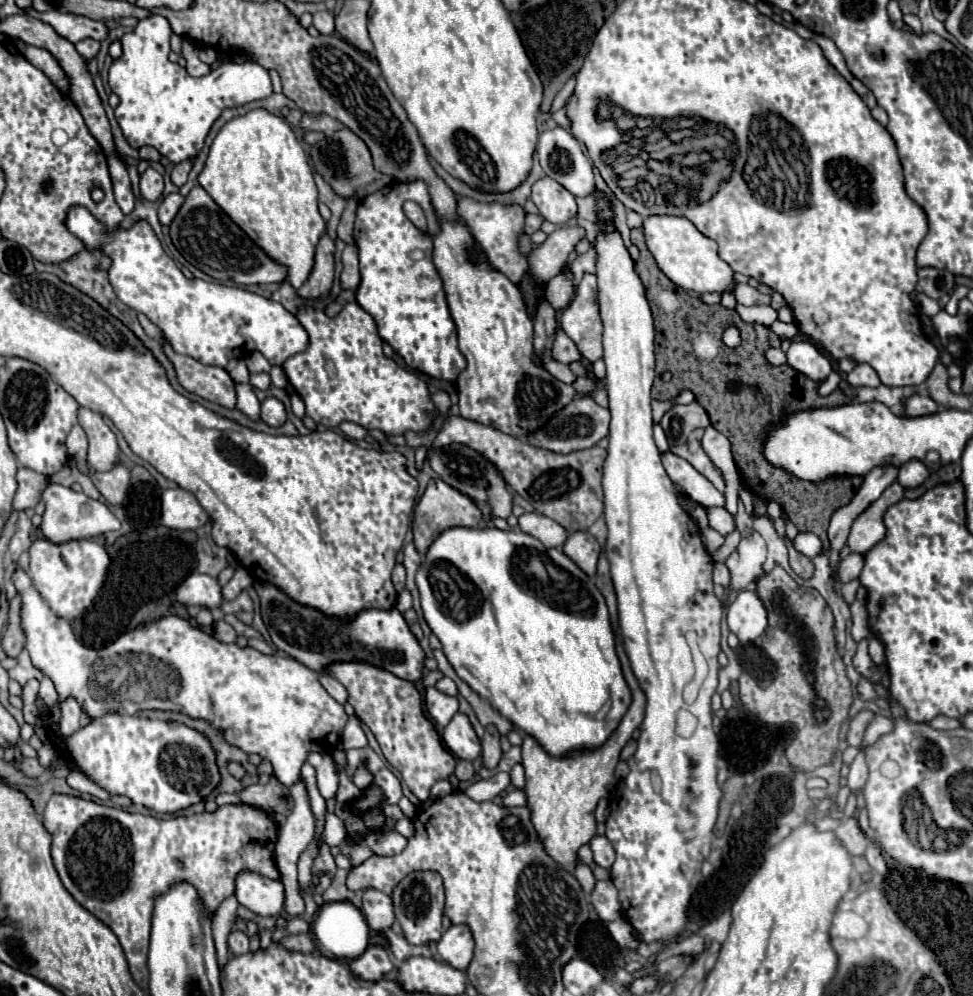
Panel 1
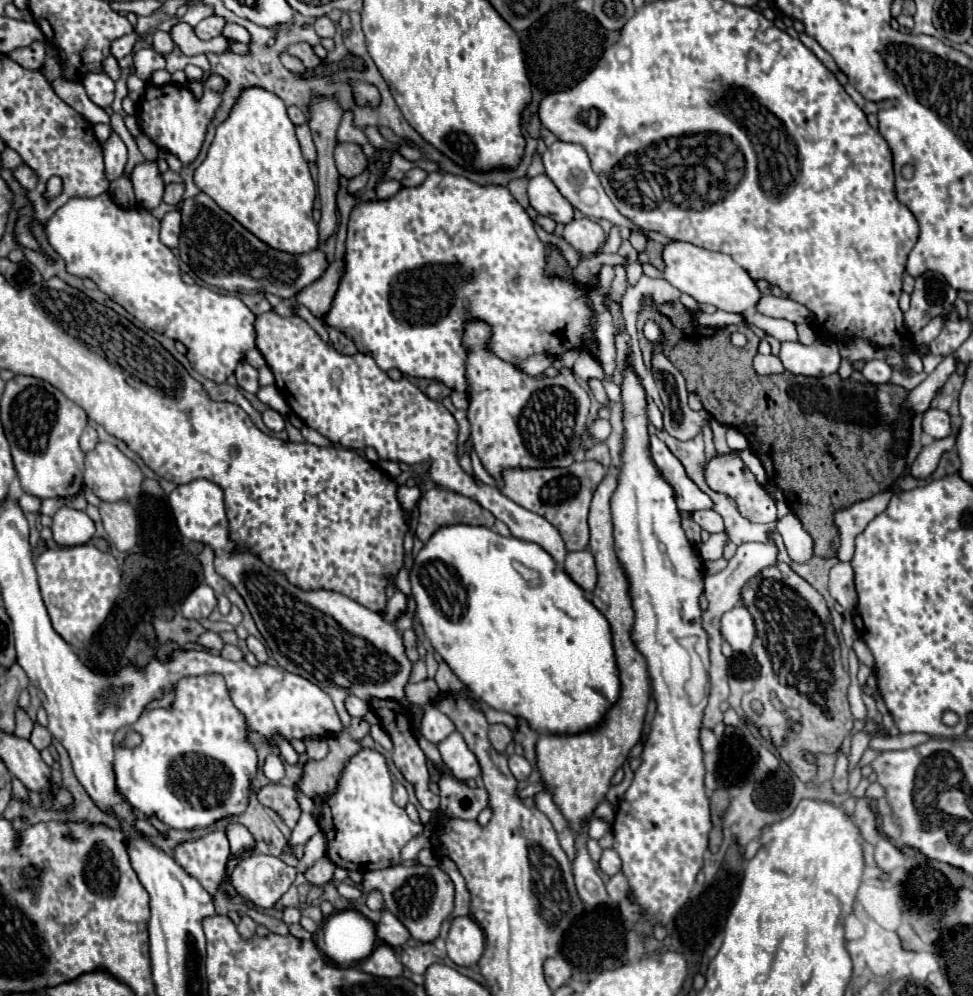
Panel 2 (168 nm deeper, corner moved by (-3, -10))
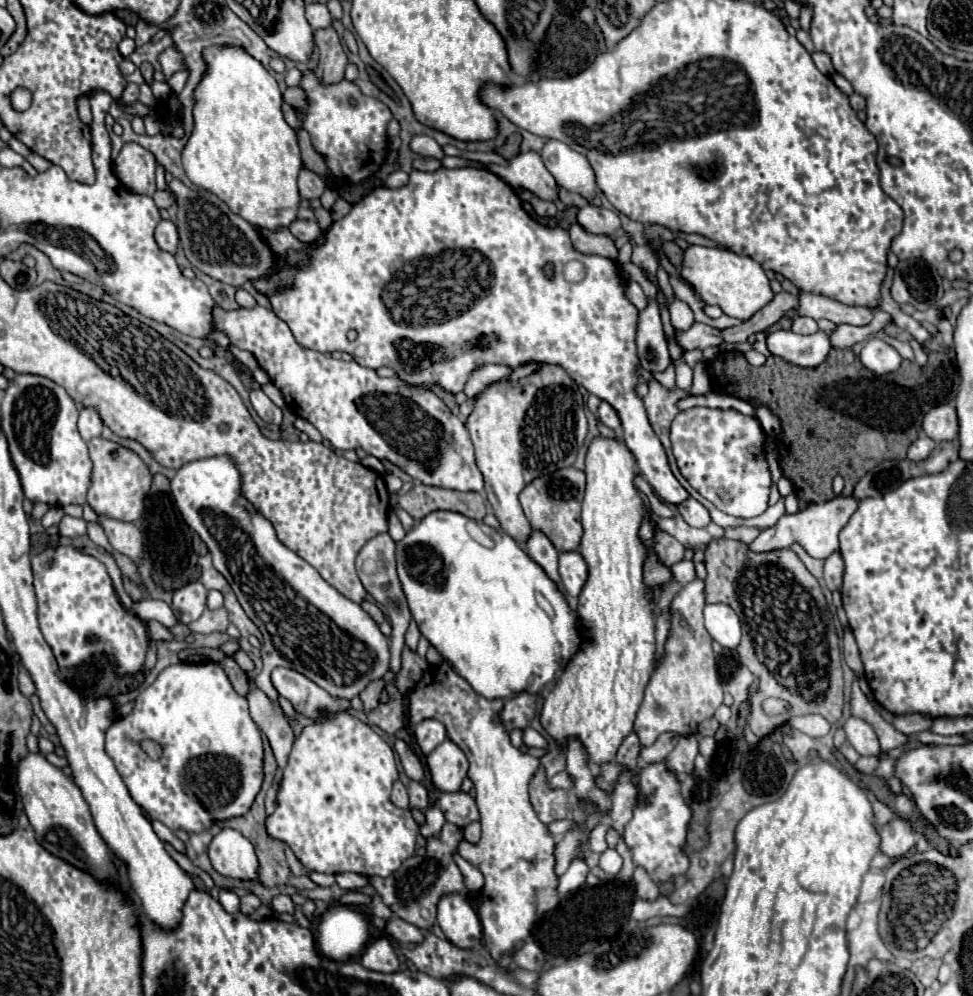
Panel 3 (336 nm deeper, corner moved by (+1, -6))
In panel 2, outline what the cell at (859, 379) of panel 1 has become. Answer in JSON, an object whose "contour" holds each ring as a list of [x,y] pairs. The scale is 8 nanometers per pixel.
{"contour":[[[868,361],[862,369],[862,375],[866,377],[866,381],[870,383],[888,383],[890,375],[892,375],[892,367],[884,361]]]}

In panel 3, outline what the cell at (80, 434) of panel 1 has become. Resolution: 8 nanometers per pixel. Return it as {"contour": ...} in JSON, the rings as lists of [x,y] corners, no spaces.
{"contour":[[[82,407],[80,417],[78,417],[78,431],[84,441],[90,441],[94,437],[100,437],[102,433],[102,419],[94,407]]]}

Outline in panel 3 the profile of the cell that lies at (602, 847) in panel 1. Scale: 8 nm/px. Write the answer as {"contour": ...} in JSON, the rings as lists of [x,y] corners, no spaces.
{"contour":[[[606,849],[600,857],[600,869],[604,873],[610,873],[610,875],[616,875],[620,869],[622,869],[622,857],[618,855],[616,849]]]}

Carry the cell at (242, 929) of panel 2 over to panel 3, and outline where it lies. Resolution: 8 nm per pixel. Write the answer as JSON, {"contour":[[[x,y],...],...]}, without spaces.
{"contour":[[[246,893],[246,895],[242,897],[240,911],[242,911],[244,915],[250,915],[250,913],[252,913],[252,911],[256,911],[260,905],[262,905],[262,903],[260,903],[260,899],[258,899],[256,895],[252,895],[252,893]]]}

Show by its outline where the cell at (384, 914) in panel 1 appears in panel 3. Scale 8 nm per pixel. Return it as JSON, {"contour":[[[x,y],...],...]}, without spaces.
{"contour":[[[398,917],[388,919],[386,931],[388,931],[392,937],[396,937],[398,941],[404,941],[404,943],[414,943],[414,945],[418,945],[418,943],[424,941],[424,933],[422,933],[418,927],[414,927],[412,923],[406,923],[406,921],[398,919]]]}

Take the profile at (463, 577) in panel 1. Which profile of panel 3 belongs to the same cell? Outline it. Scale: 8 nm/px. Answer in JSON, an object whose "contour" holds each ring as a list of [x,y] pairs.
{"contour":[[[432,511],[396,543],[396,567],[402,591],[406,595],[410,613],[418,623],[420,633],[438,649],[448,665],[460,673],[486,699],[508,699],[520,689],[540,693],[556,673],[564,669],[570,657],[580,647],[578,617],[570,609],[564,593],[544,577],[522,547],[504,531],[478,523],[478,527],[492,539],[492,547],[484,547],[468,533],[468,517],[454,511]]]}

